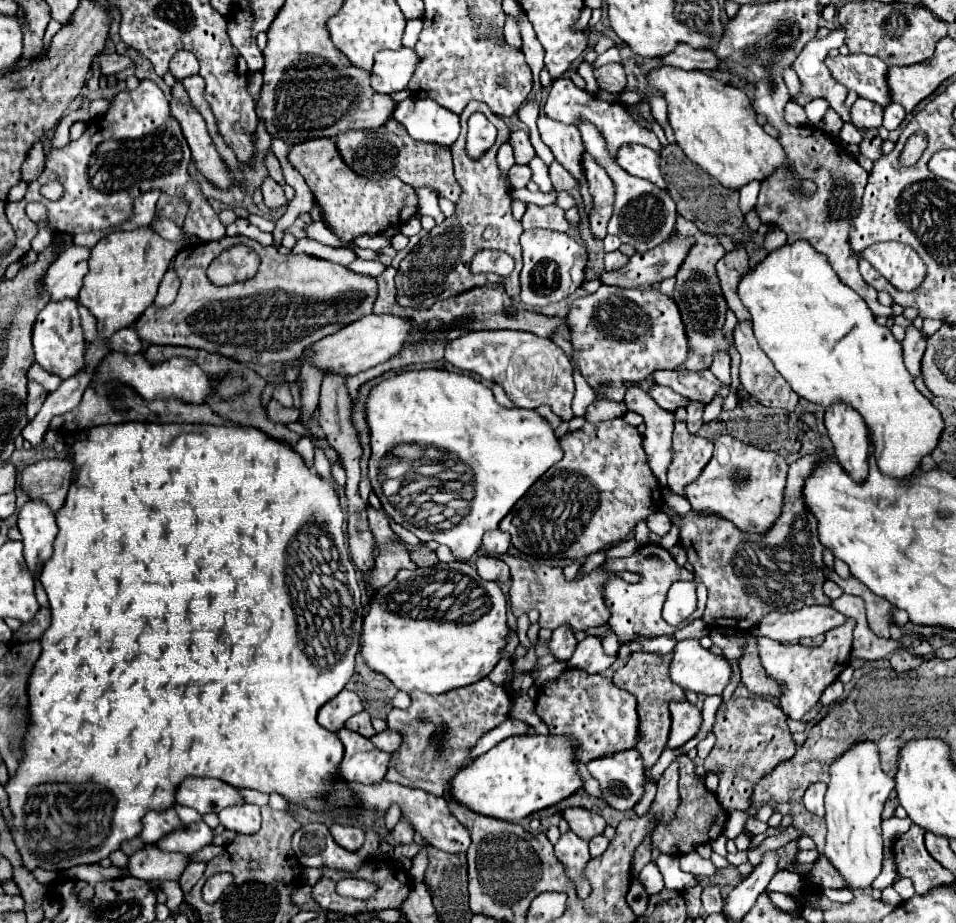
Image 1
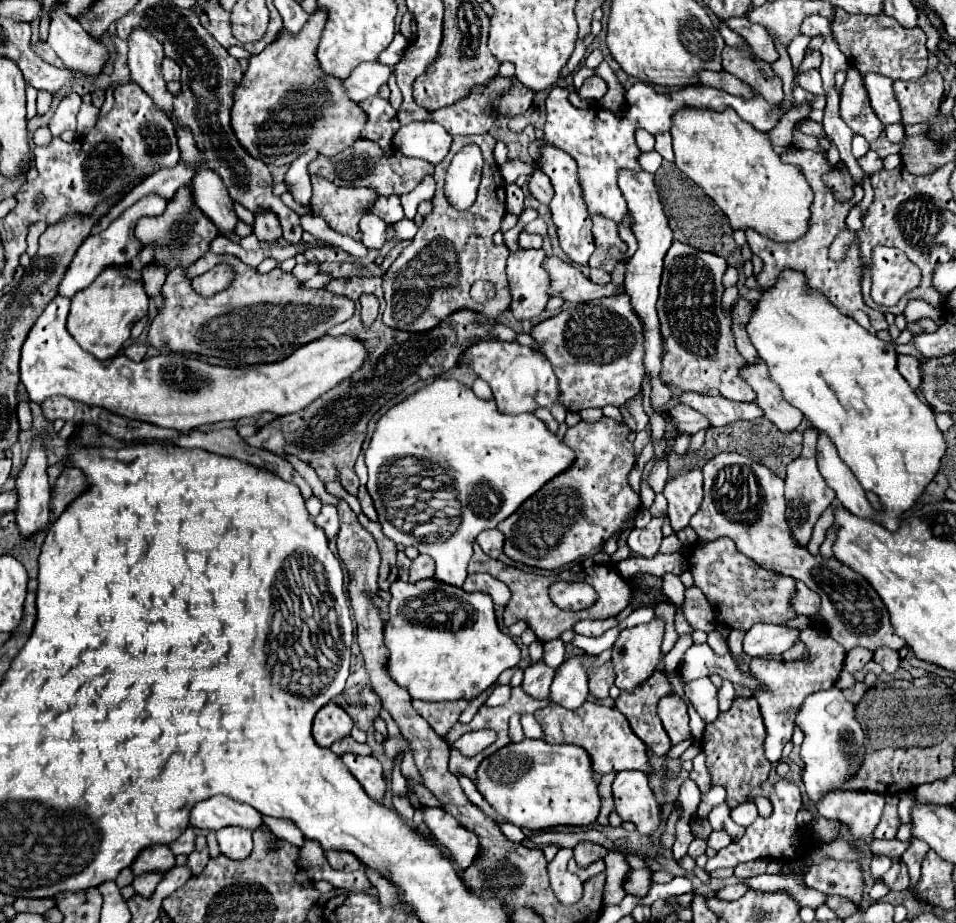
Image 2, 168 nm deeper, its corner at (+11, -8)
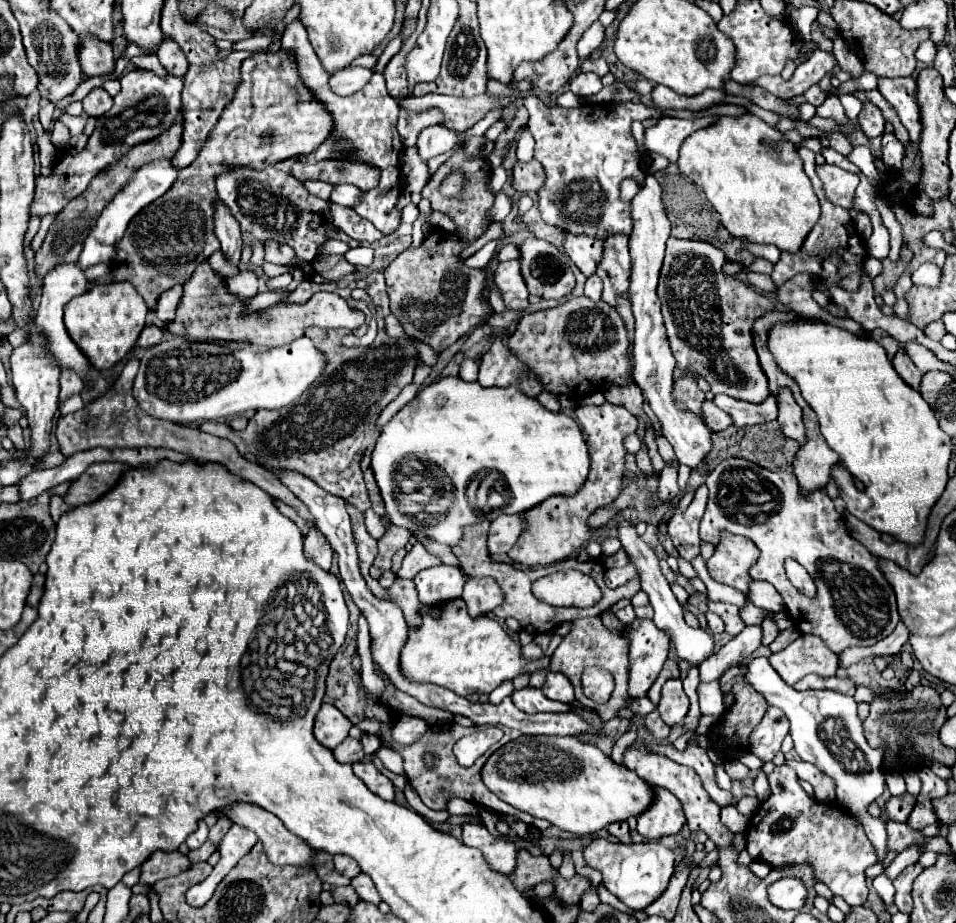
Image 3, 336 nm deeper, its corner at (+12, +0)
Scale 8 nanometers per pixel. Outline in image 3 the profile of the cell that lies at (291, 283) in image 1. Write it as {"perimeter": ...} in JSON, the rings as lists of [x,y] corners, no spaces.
{"perimeter":[[[204,260],[198,264],[198,268],[194,270],[194,274],[184,282],[184,292],[180,298],[180,304],[176,308],[176,318],[172,322],[168,322],[164,326],[164,330],[172,336],[180,336],[180,338],[188,338],[188,340],[216,340],[216,342],[238,342],[238,344],[254,344],[254,346],[284,346],[290,344],[292,340],[304,336],[304,328],[308,326],[320,326],[320,328],[348,328],[348,330],[356,330],[358,326],[364,324],[364,312],[352,308],[342,296],[334,294],[334,292],[316,292],[308,302],[304,304],[286,304],[286,302],[278,302],[272,304],[268,308],[256,310],[256,312],[248,312],[244,314],[244,308],[248,306],[248,300],[240,300],[236,298],[228,286],[226,280],[212,270],[210,262]]]}

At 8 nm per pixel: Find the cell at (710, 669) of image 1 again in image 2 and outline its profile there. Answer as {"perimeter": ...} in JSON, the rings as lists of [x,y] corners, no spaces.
{"perimeter":[[[699,678],[693,682],[683,682],[685,684],[685,694],[689,702],[695,706],[699,716],[705,722],[711,722],[719,716],[717,708],[717,688],[709,678]]]}

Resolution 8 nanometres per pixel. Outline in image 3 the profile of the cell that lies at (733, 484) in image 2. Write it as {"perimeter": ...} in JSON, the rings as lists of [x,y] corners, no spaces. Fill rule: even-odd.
{"perimeter":[[[744,458],[722,460],[712,472],[708,472],[706,486],[710,494],[706,512],[700,520],[700,538],[710,544],[718,544],[722,530],[730,530],[732,534],[750,538],[760,550],[760,558],[756,566],[750,568],[750,576],[754,580],[766,580],[774,584],[774,588],[784,596],[788,608],[786,612],[790,614],[792,622],[798,626],[800,632],[820,636],[828,644],[828,648],[836,654],[840,654],[850,646],[872,646],[874,642],[892,634],[892,630],[900,622],[892,586],[878,570],[876,558],[856,538],[850,536],[844,518],[834,510],[834,504],[824,490],[804,498],[798,494],[798,484],[792,472],[772,472]],[[786,558],[794,558],[808,570],[818,588],[814,598],[806,598],[792,588],[784,572]]]}

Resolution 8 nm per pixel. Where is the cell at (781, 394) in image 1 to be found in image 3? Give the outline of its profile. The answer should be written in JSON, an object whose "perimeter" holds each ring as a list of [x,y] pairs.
{"perimeter":[[[786,386],[782,390],[778,390],[778,394],[774,396],[778,402],[778,424],[782,428],[782,432],[788,438],[794,438],[798,442],[804,440],[804,426],[802,426],[802,410],[796,404],[792,390],[788,390]]]}

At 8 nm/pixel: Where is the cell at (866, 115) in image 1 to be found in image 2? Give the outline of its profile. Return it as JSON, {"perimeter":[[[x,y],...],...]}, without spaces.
{"perimeter":[[[855,66],[847,68],[847,80],[841,92],[841,120],[867,142],[875,142],[883,132],[883,124],[875,118],[871,102],[867,102],[867,90],[863,90],[863,76]]]}

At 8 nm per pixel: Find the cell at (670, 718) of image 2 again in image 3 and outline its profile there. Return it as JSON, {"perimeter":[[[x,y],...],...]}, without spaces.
{"perimeter":[[[668,680],[662,688],[662,700],[658,712],[668,726],[676,726],[684,720],[688,712],[688,696],[682,690],[682,680]]]}

